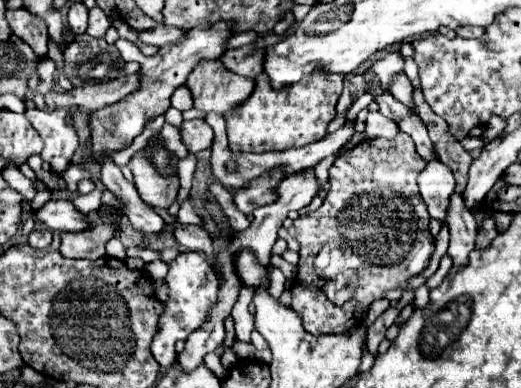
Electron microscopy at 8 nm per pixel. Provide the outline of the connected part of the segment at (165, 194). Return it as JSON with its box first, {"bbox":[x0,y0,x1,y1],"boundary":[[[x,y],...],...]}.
{"bbox":[130,151,178,209],"boundary":[[[138,151],[130,159],[130,169],[134,173],[134,185],[144,203],[156,209],[168,209],[176,201],[178,193],[178,179],[176,183],[168,183],[156,175],[156,169],[148,163],[148,151]]]}

